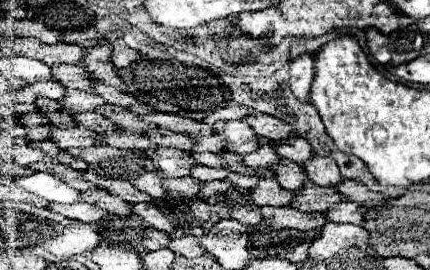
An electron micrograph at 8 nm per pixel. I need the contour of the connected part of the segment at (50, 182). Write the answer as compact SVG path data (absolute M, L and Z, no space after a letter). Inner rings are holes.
M34 172L30 176L22 176L16 180L16 184L50 202L66 202L66 204L82 202L82 196L76 192L76 188L72 188L70 184L48 172Z

